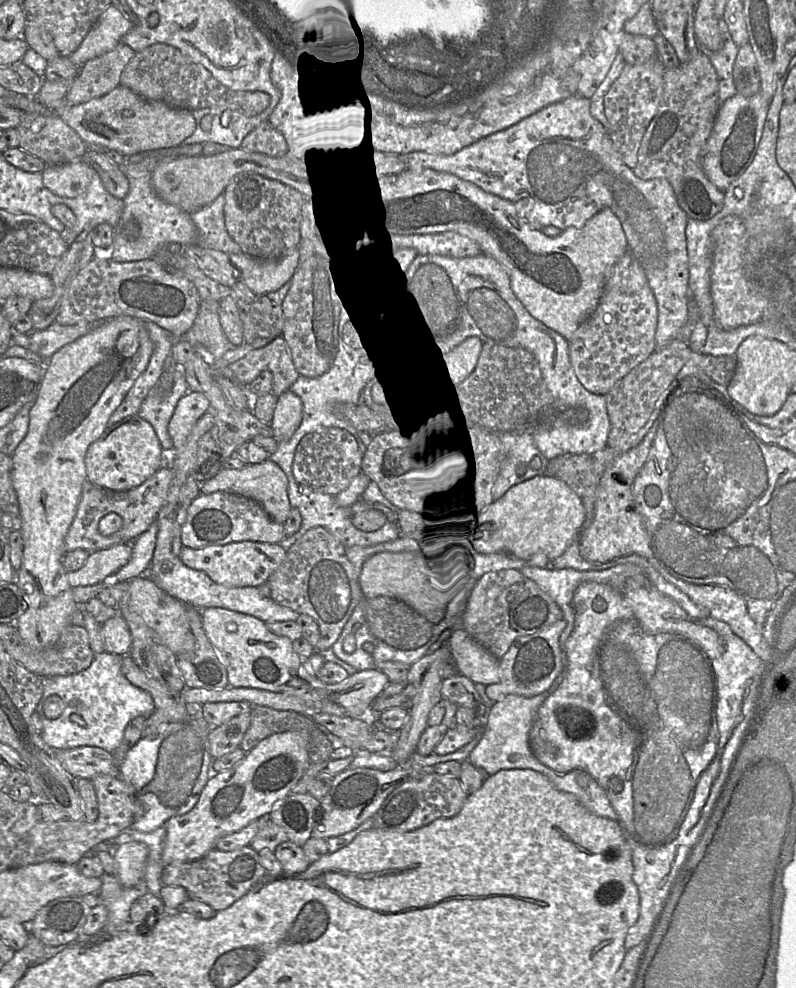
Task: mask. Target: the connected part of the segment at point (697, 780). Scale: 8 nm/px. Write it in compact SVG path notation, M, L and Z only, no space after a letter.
M625 563L618 564L603 570L595 570L595 571L578 571L574 569L554 569L554 568L539 568L536 566L525 566L521 568L521 573L534 581L542 590L550 595L550 597L556 602L563 613L563 619L567 622L567 624L572 625L572 633L569 638L564 643L564 647L562 649L563 652L563 663L564 663L564 671L559 674L557 678L554 680L550 688L536 696L533 697L524 697L517 695L507 695L499 701L494 702L494 704L490 707L487 720L481 730L480 739L477 745L470 752L467 760L476 768L484 770L486 775L496 774L500 770L508 770L508 769L531 769L536 771L542 775L544 775L556 789L561 792L572 794L590 813L608 819L612 821L618 821L623 833L626 842L629 845L631 850L631 862L633 867L633 882L635 884L637 893L638 893L638 915L633 923L633 925L628 929L627 934L624 938L624 950L625 952L629 949L635 947L636 945L642 943L643 941L647 942L649 935L652 931L653 925L657 916L660 912L660 909L663 905L663 902L670 891L677 875L682 869L693 845L698 839L701 830L711 813L714 804L716 803L718 796L722 790L722 787L726 781L728 776L728 772L734 756L741 744L744 735L746 734L749 725L752 720L755 718L756 714L756 706L758 702L758 692L760 691L760 684L762 682L763 672L765 671L765 663L763 663L755 653L739 638L737 637L728 627L727 624L721 622L719 620L713 618L693 618L687 615L674 601L660 594L652 585L646 573L639 566L635 564Z

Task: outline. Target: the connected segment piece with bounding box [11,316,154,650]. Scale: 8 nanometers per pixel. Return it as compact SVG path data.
M119 316L102 322L90 330L86 335L59 349L52 355L43 368L43 377L37 390L34 405L29 411L27 433L11 455L13 462L11 480L19 503L18 529L21 532L23 541L22 563L19 570L16 572L15 584L22 591L22 601L26 604L26 608L15 622L15 626L23 642L32 649L40 650L54 645L63 629L68 624L71 624L70 618L80 606L75 602L73 598L73 588L67 582L67 572L63 567L63 558L67 552L64 539L75 517L82 486L86 480L86 469L84 464L85 455L88 447L104 433L105 429L108 427L108 420L111 414L120 405L139 375L146 369L153 350L154 344L144 322L131 316Z

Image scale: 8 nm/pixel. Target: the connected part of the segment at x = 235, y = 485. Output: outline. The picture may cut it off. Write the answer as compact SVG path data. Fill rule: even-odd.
M270 459L257 464L246 464L241 469L221 468L212 478L200 485L201 494L210 494L217 491L239 494L257 501L269 517L283 524L291 509L287 493L288 480L284 471Z

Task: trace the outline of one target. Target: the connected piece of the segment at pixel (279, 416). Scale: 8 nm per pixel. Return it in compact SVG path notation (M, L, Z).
M288 390L277 397L270 422L272 436L279 443L291 438L303 416L303 403L298 395Z

